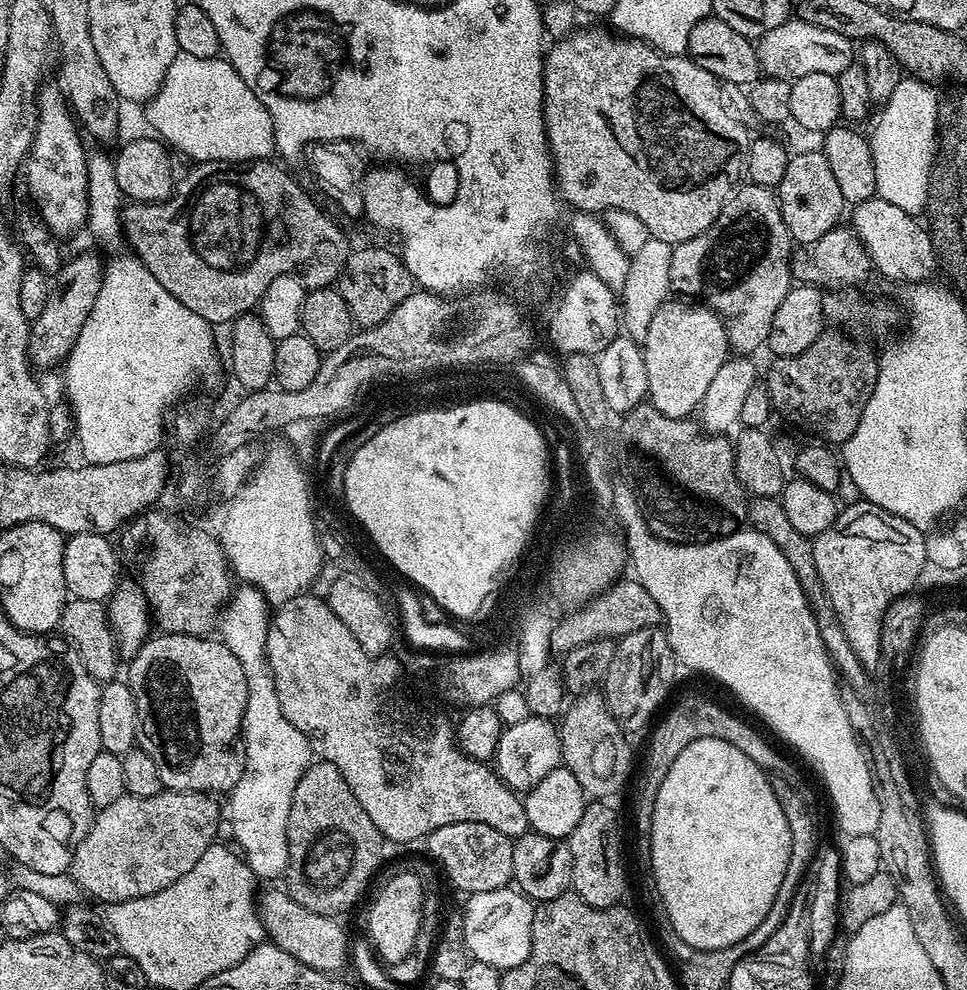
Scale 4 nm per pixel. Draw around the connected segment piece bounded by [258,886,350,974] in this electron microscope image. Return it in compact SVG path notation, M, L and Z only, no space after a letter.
M280 886L265 887L268 889L258 896L258 911L265 937L314 970L325 974L343 973L340 971L350 960L350 936L344 933L343 926L339 924L341 921L334 916L314 914L314 910L306 910L306 906L298 906L298 902L291 900L283 887L276 887Z

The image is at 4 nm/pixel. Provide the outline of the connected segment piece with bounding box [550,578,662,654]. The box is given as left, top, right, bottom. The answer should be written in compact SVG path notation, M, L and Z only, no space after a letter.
M624 578L609 585L603 592L598 593L587 603L581 603L575 610L577 612L569 611L557 622L553 637L550 638L553 653L563 654L583 644L616 642L632 631L657 627L662 620L658 602L650 598L648 591L635 578L629 580Z

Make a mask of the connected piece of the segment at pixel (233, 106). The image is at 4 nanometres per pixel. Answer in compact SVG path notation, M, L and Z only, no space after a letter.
M177 52L174 62L170 62L170 70L166 70L162 86L143 108L144 116L153 128L151 131L169 149L176 151L177 148L182 155L189 156L192 162L267 160L276 152L276 131L266 106L262 106L260 97L254 94L254 90L250 90L250 86L246 86L238 70L234 70L234 66L224 58L194 58L194 54Z

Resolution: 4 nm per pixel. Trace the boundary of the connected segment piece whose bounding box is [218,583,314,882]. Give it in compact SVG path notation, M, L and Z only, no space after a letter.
M241 583L229 595L226 603L218 613L219 639L238 658L242 666L242 674L246 674L246 710L244 711L244 769L242 778L232 788L227 797L226 820L232 823L231 839L242 844L245 851L243 861L250 866L252 875L264 882L276 882L288 871L288 819L290 818L290 802L294 798L294 790L302 778L302 774L313 763L312 748L306 742L302 730L293 726L286 714L282 714L282 706L278 702L278 690L274 690L274 670L270 670L268 651L266 650L266 638L270 623L270 605L268 599L261 592L253 588L251 584Z

